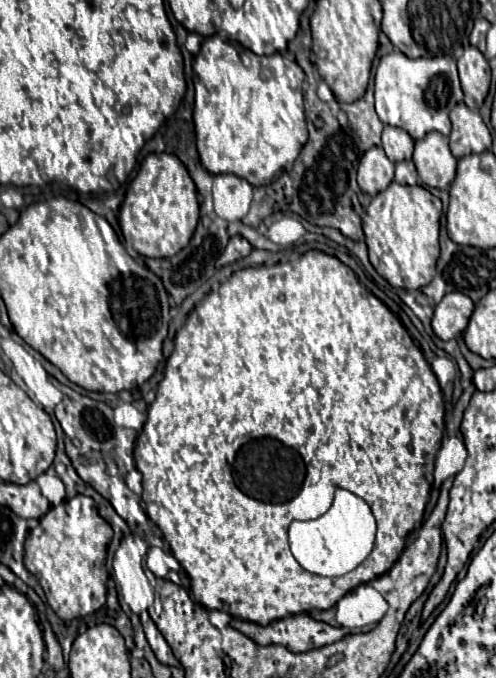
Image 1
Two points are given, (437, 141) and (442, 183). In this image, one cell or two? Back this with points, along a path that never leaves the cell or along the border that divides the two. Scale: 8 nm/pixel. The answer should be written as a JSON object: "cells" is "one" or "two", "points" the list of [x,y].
{"cells":"one","points":[[444,152]]}

